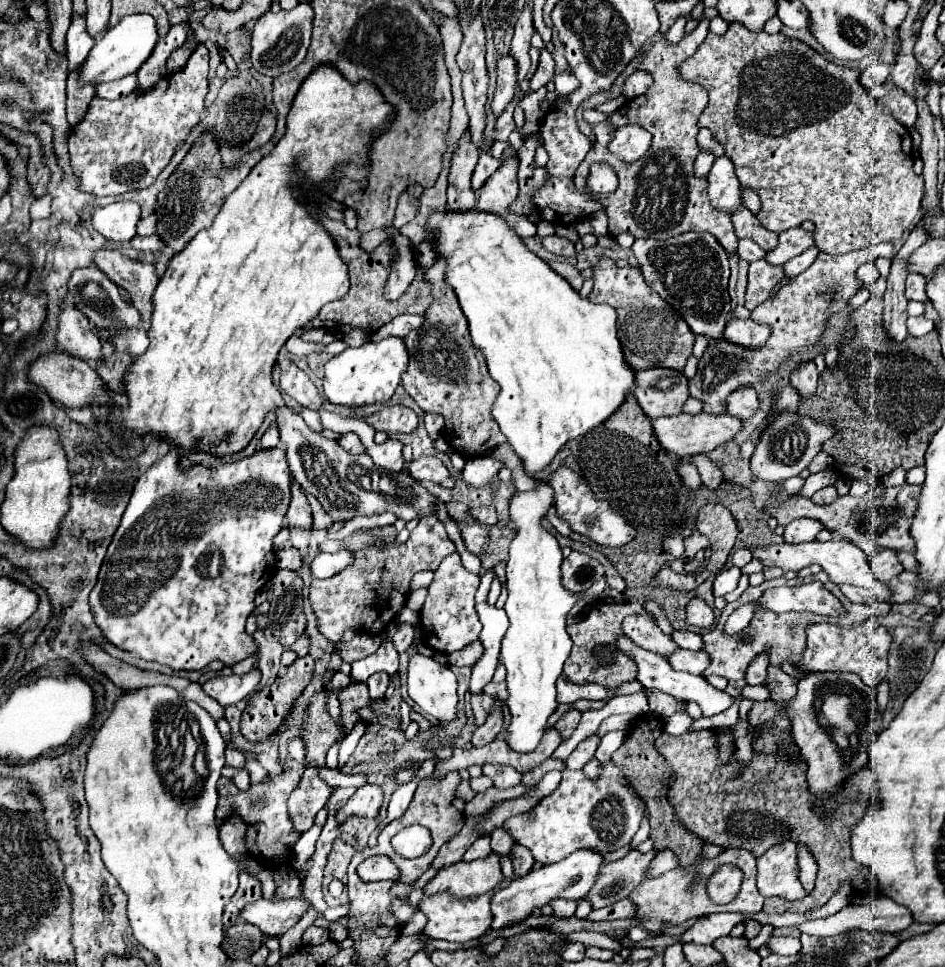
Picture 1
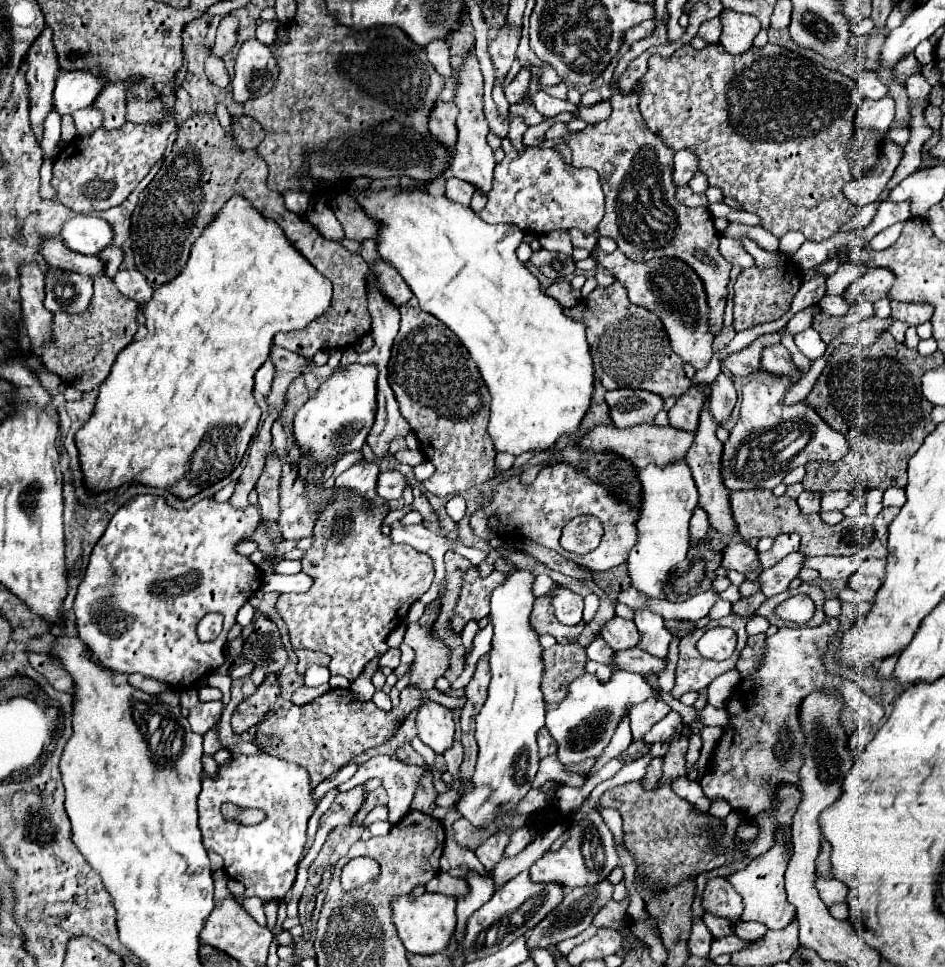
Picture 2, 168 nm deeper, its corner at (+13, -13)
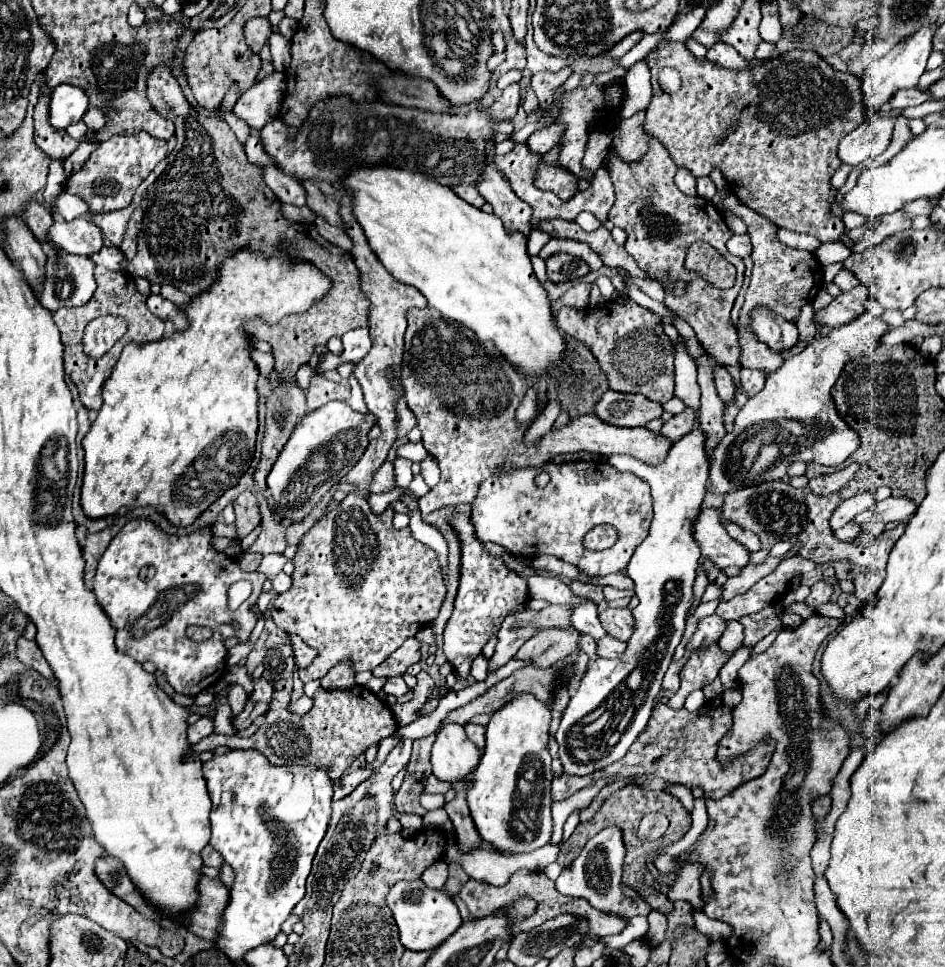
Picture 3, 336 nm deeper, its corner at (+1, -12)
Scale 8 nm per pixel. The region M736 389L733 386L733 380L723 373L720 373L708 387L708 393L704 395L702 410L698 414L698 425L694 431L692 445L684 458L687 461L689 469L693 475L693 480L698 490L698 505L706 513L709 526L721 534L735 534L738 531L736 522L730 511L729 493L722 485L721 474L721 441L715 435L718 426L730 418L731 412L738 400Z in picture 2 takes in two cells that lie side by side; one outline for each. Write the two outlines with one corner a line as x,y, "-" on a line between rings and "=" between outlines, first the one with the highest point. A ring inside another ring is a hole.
720,373
708,387
708,398
710,398
710,410
718,424
730,418
731,412
738,400
733,380
723,373
=
706,394
704,395
701,413
698,414
698,425
694,431
692,445
689,447
684,460
687,461
693,475
698,490
698,505
706,513
709,526
721,534
735,534
738,528
730,511
730,491
725,489
725,485
722,485
721,456
723,443
721,444
721,441
715,435
719,425
713,417
712,410
710,410
710,398

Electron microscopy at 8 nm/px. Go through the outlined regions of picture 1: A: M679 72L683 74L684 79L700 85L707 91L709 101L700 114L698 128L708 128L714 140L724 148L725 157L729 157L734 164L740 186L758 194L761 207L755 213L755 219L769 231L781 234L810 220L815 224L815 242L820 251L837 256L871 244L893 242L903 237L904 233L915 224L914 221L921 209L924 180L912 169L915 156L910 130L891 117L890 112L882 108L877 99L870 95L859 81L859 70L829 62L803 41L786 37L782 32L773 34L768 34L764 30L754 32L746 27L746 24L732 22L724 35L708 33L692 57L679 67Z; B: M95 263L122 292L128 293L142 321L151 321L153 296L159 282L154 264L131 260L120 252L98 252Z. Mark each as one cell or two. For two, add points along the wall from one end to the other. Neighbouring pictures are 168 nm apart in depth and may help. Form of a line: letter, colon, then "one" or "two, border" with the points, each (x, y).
A: one
B: one

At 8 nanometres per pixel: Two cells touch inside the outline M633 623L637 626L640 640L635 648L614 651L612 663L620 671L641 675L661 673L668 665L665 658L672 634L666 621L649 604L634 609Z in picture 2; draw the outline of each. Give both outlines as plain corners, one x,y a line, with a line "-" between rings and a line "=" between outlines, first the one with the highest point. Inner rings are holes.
642,604
634,609
634,615
633,623
640,634
636,648
656,658
665,659
672,638
665,619
656,614
656,611
652,611
649,604
=
636,647
614,651
612,663
620,671
634,672
641,675
652,672
659,674
668,665
665,659
656,658

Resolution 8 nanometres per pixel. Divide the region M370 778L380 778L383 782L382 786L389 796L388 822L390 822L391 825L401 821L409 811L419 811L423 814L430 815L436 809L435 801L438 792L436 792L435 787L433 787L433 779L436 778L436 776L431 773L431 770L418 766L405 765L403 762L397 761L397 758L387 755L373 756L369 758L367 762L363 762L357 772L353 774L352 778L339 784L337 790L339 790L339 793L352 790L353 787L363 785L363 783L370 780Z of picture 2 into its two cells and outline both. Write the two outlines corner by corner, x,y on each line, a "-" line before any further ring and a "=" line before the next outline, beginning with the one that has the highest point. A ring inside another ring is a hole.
387,755
373,756
359,766
352,778
339,784
337,790
343,793
363,785
370,778
380,778
389,796
388,822
394,825
409,813
409,805
413,801
418,782
426,771
427,768
405,765
397,761
397,758
=
427,770
423,777
420,778
413,801
409,805
410,811
419,811
423,814
430,815
436,809
435,801
438,792
436,792
435,787
433,787
434,778
436,778
436,776
431,773
431,770

